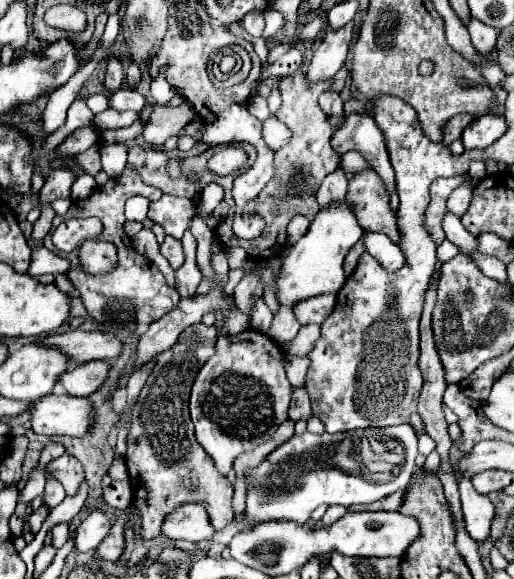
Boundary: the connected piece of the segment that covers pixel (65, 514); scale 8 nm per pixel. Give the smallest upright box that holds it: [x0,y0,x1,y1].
[41,481,89,533]

